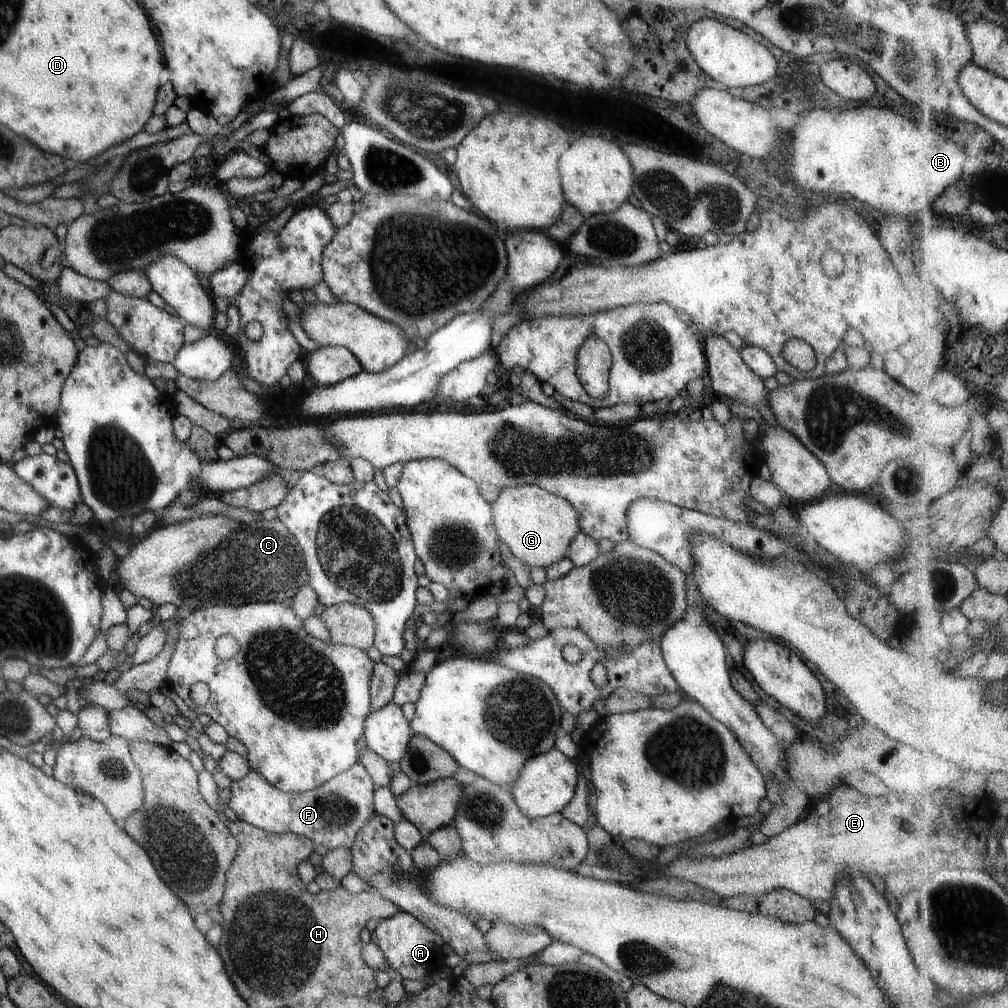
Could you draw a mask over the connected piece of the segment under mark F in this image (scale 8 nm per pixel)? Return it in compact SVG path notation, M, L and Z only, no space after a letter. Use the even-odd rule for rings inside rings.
M357 762L318 788L306 792L276 790L251 768L240 780L231 781L228 789L231 792L228 805L237 820L275 835L292 833L301 836L326 851L349 849L356 833L376 814L373 808L375 788L363 766Z

